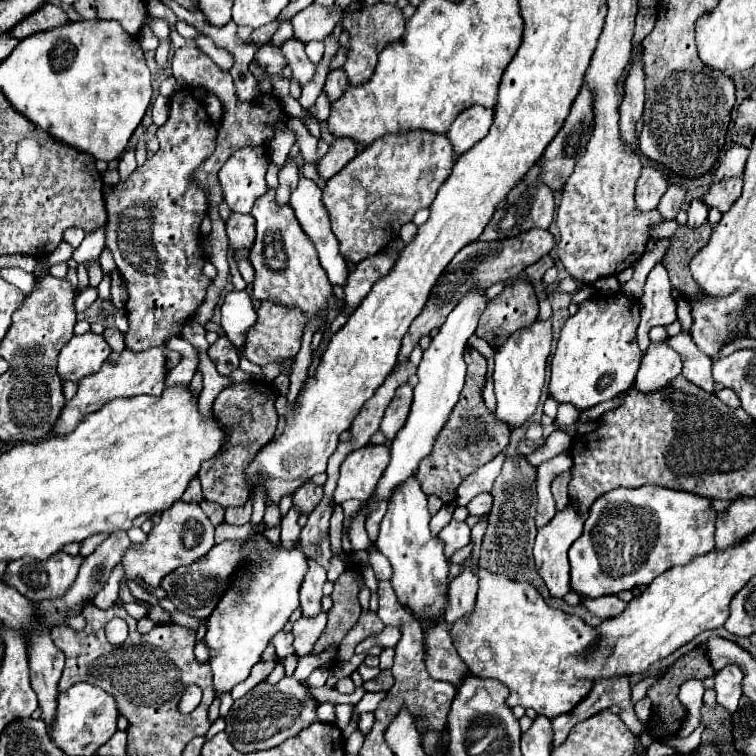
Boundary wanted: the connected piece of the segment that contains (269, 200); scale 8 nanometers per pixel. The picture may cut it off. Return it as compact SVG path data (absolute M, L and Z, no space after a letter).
M268 189L264 197L258 197L252 217L256 219L256 241L250 249L250 263L256 269L254 279L254 297L256 299L272 299L282 305L300 307L308 319L314 317L316 311L328 307L328 297L332 293L332 285L318 263L316 249L306 233L300 229L294 211L290 205L278 205L274 201L274 191Z

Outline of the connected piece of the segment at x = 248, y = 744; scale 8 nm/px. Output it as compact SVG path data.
M284 677L280 683L270 685L266 681L250 689L242 699L236 699L226 715L226 733L230 743L240 753L254 753L262 749L272 749L282 741L298 735L310 723L316 721L318 701L308 695L308 691L294 679Z

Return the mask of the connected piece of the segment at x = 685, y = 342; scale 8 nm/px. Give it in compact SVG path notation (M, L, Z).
M678 333L676 337L670 339L670 345L680 353L682 361L684 361L682 375L688 377L688 381L692 381L694 385L702 387L704 391L714 393L712 359L694 345L692 337L688 333Z

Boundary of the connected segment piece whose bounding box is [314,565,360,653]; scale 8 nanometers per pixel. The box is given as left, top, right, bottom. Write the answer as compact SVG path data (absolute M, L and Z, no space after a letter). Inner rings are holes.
M358 567L346 569L344 575L338 577L334 583L332 599L334 605L328 611L328 625L322 631L320 639L314 645L314 653L324 651L330 645L338 645L342 637L352 629L360 615L360 603L358 603L358 583L360 583L360 573Z

